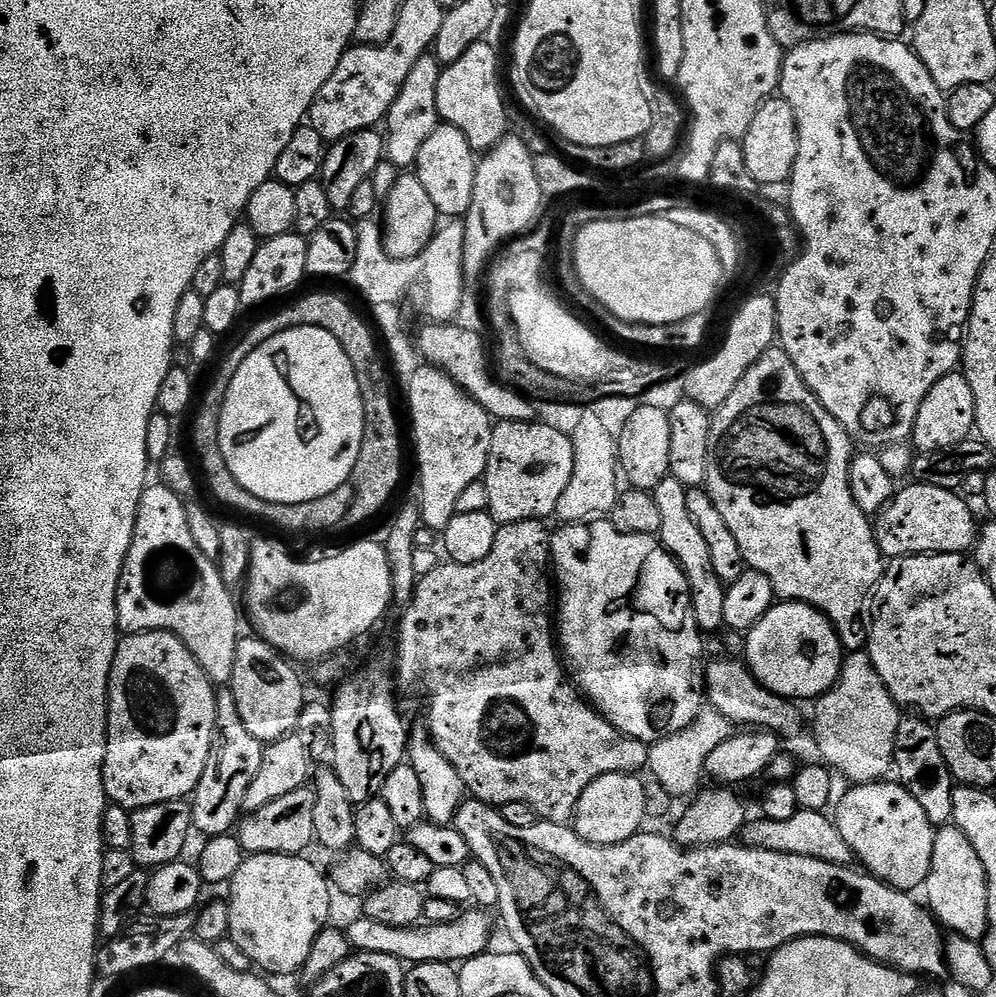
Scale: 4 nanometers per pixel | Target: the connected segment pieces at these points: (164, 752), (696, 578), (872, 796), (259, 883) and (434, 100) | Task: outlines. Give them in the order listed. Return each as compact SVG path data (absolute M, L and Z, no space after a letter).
M133 632L125 635L123 639L117 643L116 653L114 654L114 662L110 670L110 678L108 679L108 741L106 742L106 758L104 759L104 789L108 795L109 801L118 806L129 810L137 808L145 808L146 806L154 806L162 802L170 802L171 800L183 800L191 797L192 791L198 786L198 778L202 778L202 770L206 770L206 758L210 758L210 746L212 739L216 733L216 688L207 674L202 670L202 666L198 666L198 662L194 658L194 654L190 654L190 650L177 638L172 632Z
M672 475L652 492L654 502L658 502L658 511L662 518L662 526L658 533L658 539L664 549L671 554L680 564L680 569L686 574L688 585L692 591L692 609L696 619L696 627L701 633L719 633L724 628L724 608L726 598L724 590L726 585L714 574L714 565L710 559L710 550L702 539L702 533L698 526L694 526L694 518L686 506L686 494L688 489L682 482L678 482Z
M899 782L857 784L835 805L834 823L859 867L899 892L915 893L923 889L934 858L936 828L922 810L921 803Z
M249 855L242 862L242 866L238 866L238 874L234 874L234 878L227 885L226 899L230 910L228 936L234 942L238 942L238 946L252 959L253 965L261 973L273 972L276 976L288 976L291 972L299 973L306 958L310 958L310 946L314 946L314 938L318 938L318 934L329 923L333 889L325 873L323 876L310 861L304 859L308 858L303 855Z
M429 54L418 58L414 70L402 82L402 90L398 90L398 98L394 98L394 106L390 106L386 117L388 132L384 142L386 160L396 169L408 170L415 165L418 158L418 150L422 150L426 138L434 134L434 130L440 127L440 111L438 110L438 78L442 71L442 65L436 60L435 55Z

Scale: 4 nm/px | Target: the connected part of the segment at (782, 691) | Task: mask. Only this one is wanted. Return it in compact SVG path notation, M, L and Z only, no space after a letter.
M797 600L773 604L771 610L746 633L746 640L748 640L748 645L744 648L745 654L748 655L746 663L756 681L767 692L793 702L801 702L800 700L812 702L826 695L840 677L840 667L844 664L846 655L834 626L820 613L820 609L813 608L810 604L800 604Z

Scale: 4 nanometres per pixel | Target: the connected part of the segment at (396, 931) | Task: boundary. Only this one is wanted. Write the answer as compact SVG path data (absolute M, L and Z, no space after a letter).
M461 911L459 918L454 922L445 924L424 922L415 928L382 926L382 922L374 922L374 918L361 915L360 920L354 921L349 928L346 928L346 935L349 945L357 952L385 952L412 966L463 962L481 956L490 948L488 939L492 936L492 924L484 917L487 915L483 911L472 911L476 912Z

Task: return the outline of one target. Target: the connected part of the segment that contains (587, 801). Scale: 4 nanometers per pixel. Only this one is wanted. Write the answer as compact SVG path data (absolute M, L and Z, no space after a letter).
M631 772L602 774L578 798L574 813L576 833L591 844L617 844L626 842L645 827L645 795L639 775Z

